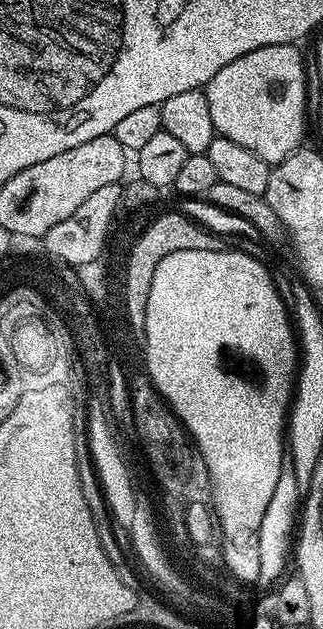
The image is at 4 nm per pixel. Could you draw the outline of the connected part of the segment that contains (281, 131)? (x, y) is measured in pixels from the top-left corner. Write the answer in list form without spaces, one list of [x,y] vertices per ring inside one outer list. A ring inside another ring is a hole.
[[[293,44],[255,48],[255,52],[247,52],[243,56],[239,56],[239,60],[231,60],[231,64],[219,68],[219,72],[215,72],[215,76],[209,81],[208,86],[204,87],[204,92],[207,96],[207,108],[211,108],[211,124],[214,131],[220,137],[227,140],[235,140],[235,144],[247,148],[247,152],[255,152],[255,156],[259,156],[259,160],[270,164],[279,163],[287,156],[291,156],[293,151],[302,145],[301,137],[305,134],[305,62],[301,59],[301,54],[296,50],[297,48]]]

